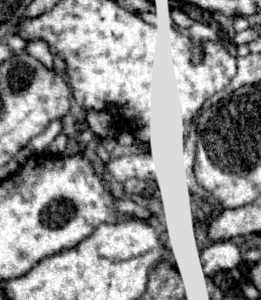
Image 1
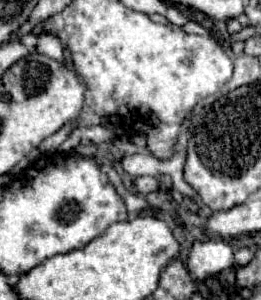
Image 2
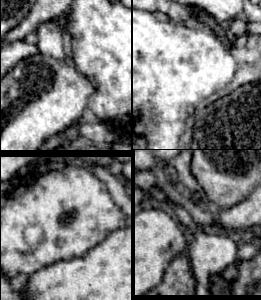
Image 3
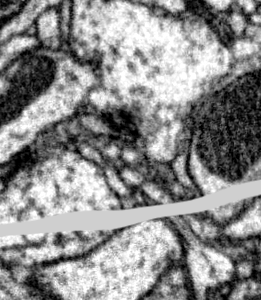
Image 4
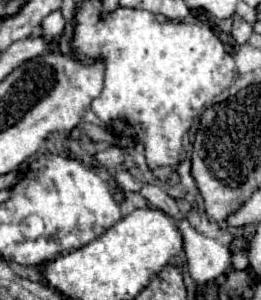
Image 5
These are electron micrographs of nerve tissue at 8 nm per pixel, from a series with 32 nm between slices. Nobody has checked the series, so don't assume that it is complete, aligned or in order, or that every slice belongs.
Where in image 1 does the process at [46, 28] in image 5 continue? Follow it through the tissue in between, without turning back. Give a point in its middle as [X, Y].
[39, 49]

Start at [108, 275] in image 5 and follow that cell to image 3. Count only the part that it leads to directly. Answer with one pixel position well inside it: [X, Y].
[115, 278]

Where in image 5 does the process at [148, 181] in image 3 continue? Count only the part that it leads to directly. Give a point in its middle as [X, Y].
[129, 183]

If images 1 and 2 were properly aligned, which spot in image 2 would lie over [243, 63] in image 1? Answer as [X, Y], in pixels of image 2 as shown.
[237, 63]

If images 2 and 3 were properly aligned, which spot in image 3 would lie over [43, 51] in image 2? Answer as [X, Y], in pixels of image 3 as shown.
[44, 51]

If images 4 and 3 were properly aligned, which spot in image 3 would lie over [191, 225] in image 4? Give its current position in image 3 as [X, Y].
[194, 214]

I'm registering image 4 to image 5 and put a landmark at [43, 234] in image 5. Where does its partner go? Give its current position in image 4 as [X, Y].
[44, 239]

